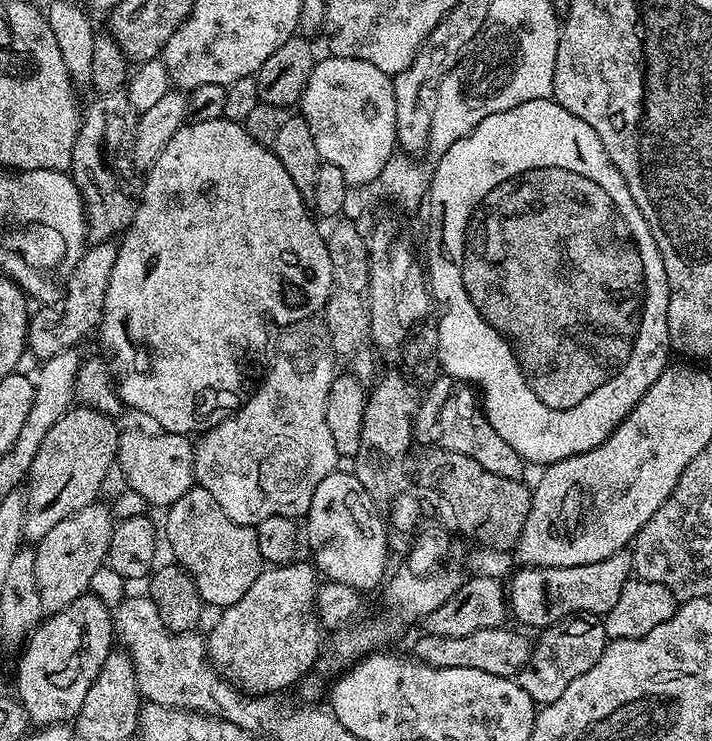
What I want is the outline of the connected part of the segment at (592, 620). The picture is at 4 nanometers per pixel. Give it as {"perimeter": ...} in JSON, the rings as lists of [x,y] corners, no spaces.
{"perimeter":[[[577,614],[560,620],[550,625],[535,637],[532,646],[532,657],[528,664],[518,674],[522,690],[526,690],[532,696],[532,701],[538,706],[543,706],[557,700],[598,658],[602,658],[602,650],[608,645],[609,639],[603,623],[591,614]]]}

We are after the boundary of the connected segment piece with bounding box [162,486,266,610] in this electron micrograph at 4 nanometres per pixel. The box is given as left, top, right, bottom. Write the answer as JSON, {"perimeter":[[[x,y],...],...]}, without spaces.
{"perimeter":[[[199,486],[182,494],[178,502],[169,504],[166,515],[162,532],[168,535],[171,559],[191,574],[205,605],[212,607],[213,604],[216,610],[226,609],[254,586],[254,578],[258,578],[266,564],[262,550],[258,550],[255,527],[231,520],[226,510],[222,510],[208,491]]]}

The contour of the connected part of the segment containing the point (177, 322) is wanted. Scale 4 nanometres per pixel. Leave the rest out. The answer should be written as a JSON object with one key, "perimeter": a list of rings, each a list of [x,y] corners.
{"perimeter":[[[223,118],[219,120],[211,120],[210,122],[198,122],[193,120],[185,123],[184,127],[179,128],[175,134],[170,138],[170,142],[166,142],[166,146],[158,154],[158,158],[152,163],[152,167],[147,169],[144,180],[144,189],[138,195],[138,203],[136,205],[136,213],[130,222],[130,226],[124,229],[122,235],[118,240],[118,247],[116,250],[116,258],[114,260],[114,270],[110,272],[110,286],[106,286],[106,302],[104,303],[104,313],[100,315],[100,323],[98,325],[98,333],[100,332],[100,344],[104,347],[103,355],[106,357],[109,370],[112,372],[114,387],[121,402],[129,409],[133,408],[136,412],[141,412],[144,416],[149,416],[154,423],[157,424],[157,429],[173,432],[179,436],[188,436],[192,432],[199,433],[201,430],[209,427],[211,418],[215,412],[223,413],[225,410],[235,410],[248,399],[250,395],[250,384],[248,388],[248,372],[250,372],[249,365],[246,364],[246,354],[251,348],[256,348],[262,342],[269,342],[264,337],[264,315],[276,316],[279,320],[291,321],[294,316],[294,309],[286,306],[284,301],[284,286],[290,282],[295,282],[302,290],[302,300],[306,305],[316,308],[316,310],[323,309],[324,305],[328,303],[330,294],[332,293],[332,267],[330,266],[330,250],[328,249],[328,241],[325,233],[320,232],[320,228],[315,224],[313,213],[310,211],[309,205],[302,198],[302,194],[298,190],[298,186],[294,186],[294,182],[290,179],[290,174],[286,174],[286,169],[283,168],[282,162],[278,162],[278,158],[272,153],[271,147],[260,144],[254,138],[250,138],[250,134],[245,130],[243,124],[235,124]]]}

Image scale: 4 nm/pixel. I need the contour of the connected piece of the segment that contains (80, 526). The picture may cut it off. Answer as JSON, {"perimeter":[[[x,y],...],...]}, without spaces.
{"perimeter":[[[97,502],[62,518],[58,526],[50,529],[35,545],[34,574],[42,598],[42,612],[60,612],[70,602],[89,591],[94,572],[106,564],[114,527],[109,505]]]}

